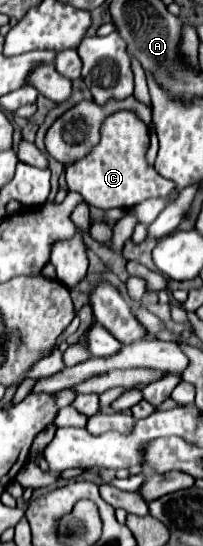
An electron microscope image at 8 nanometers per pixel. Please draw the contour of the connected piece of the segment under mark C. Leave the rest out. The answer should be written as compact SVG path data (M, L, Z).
M120 110L108 116L102 124L102 138L90 156L78 160L78 164L66 166L66 182L72 192L84 196L84 200L100 210L120 208L130 210L148 198L166 198L174 192L174 182L162 178L144 160L146 146L150 144L148 126L132 110Z

